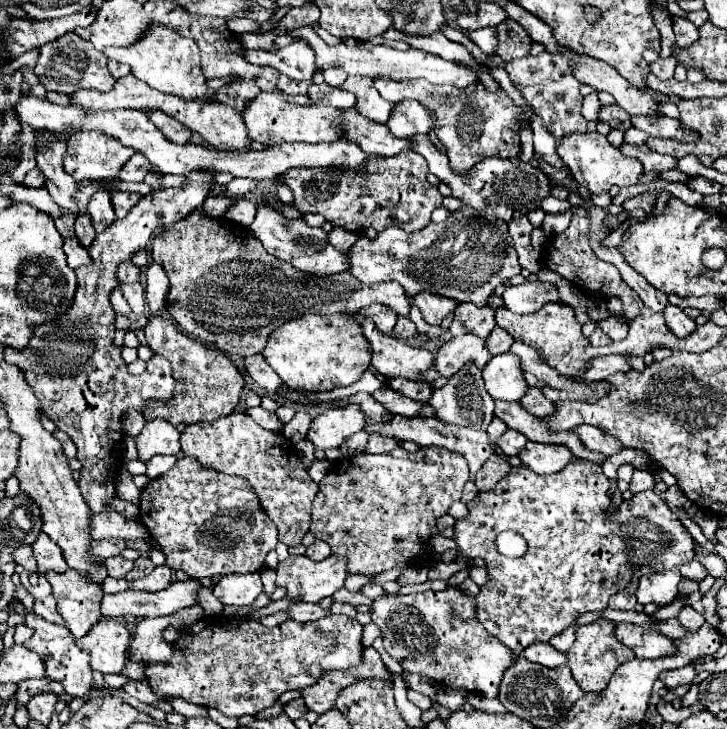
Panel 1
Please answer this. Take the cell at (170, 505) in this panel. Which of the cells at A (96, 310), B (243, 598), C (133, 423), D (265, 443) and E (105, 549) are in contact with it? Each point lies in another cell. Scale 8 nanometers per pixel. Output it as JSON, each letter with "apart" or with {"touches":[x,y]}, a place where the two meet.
{"A":{"touches":[146,529]},"B":{"touches":[237,573]},"C":"apart","D":{"touches":[249,489]},"E":"apart"}

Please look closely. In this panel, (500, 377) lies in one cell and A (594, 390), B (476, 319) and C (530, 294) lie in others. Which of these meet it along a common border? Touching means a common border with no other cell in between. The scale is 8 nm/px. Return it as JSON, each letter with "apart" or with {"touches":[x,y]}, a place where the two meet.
{"A":{"touches":[519,367]},"B":"apart","C":"apart"}

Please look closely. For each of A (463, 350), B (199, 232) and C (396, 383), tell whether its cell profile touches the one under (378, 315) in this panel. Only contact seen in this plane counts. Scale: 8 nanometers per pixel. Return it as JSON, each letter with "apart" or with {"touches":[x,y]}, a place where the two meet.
{"A":"apart","B":{"touches":[381,304]},"C":"apart"}

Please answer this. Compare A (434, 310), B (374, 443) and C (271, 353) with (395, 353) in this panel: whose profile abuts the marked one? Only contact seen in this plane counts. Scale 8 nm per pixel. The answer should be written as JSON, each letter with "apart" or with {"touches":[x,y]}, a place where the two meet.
{"A":"apart","B":"apart","C":{"touches":[364,336]}}

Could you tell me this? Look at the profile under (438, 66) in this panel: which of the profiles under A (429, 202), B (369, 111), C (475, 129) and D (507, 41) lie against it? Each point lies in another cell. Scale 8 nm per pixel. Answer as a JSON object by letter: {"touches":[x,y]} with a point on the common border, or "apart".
{"A":"apart","B":{"touches":[362,75]},"C":{"touches":[428,82]},"D":"apart"}

